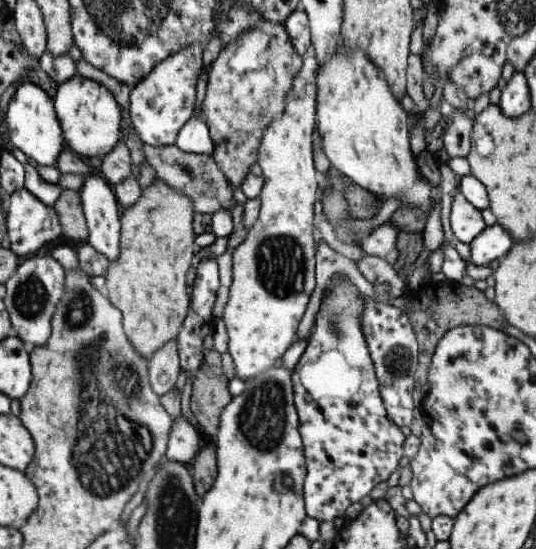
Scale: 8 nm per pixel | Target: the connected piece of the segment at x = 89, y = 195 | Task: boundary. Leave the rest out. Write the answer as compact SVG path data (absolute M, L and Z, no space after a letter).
M88 174L79 190L88 226L87 242L111 263L120 255L120 213L113 186L105 178Z

